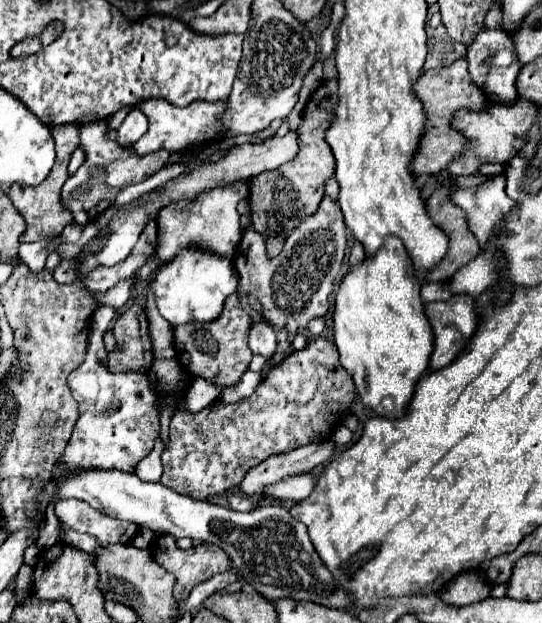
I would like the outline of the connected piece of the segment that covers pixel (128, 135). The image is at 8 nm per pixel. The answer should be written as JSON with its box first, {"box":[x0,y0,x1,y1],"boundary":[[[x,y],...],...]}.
{"box":[117,107,149,147],"boundary":[[[137,107],[131,109],[131,113],[125,117],[125,121],[117,129],[117,143],[121,143],[123,147],[131,147],[147,131],[147,125],[149,125],[147,117]]]}

